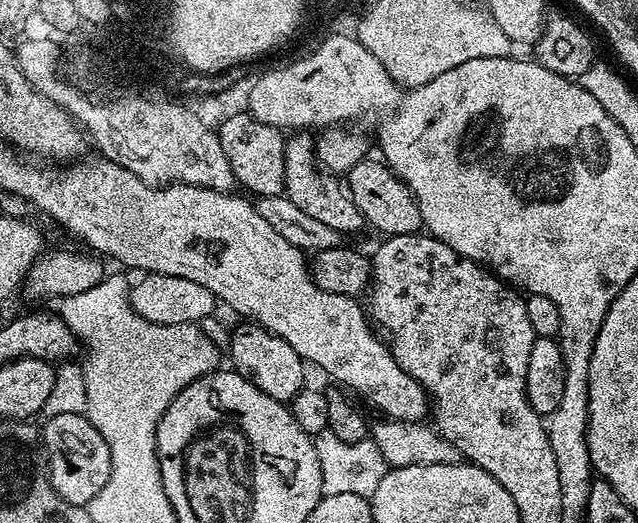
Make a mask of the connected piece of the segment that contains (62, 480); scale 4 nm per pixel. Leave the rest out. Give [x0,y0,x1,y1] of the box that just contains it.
[39,413,111,507]

